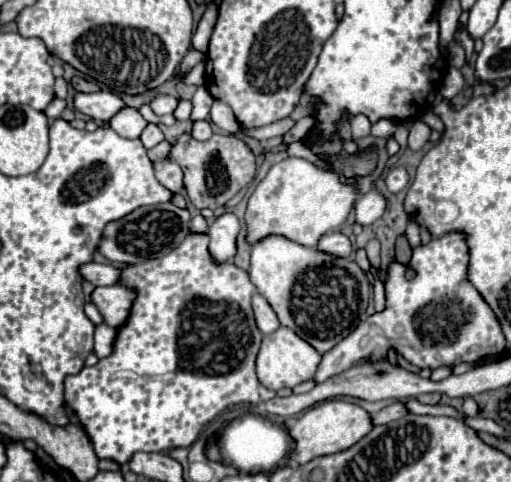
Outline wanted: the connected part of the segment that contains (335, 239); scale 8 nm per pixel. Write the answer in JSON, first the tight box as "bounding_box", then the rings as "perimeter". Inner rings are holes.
{"bounding_box":[317,231,351,257],"perimeter":[[[331,231],[319,239],[317,249],[323,253],[331,253],[335,257],[349,257],[351,255],[351,241],[343,233]]]}

